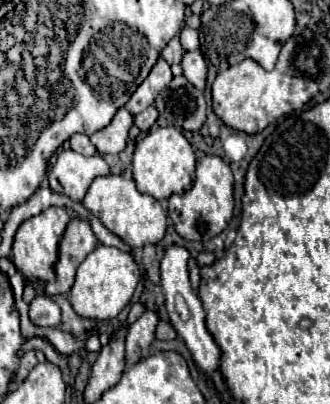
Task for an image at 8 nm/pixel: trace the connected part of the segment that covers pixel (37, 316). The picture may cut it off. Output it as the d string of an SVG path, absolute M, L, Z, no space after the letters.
M38 295L30 303L30 319L38 327L58 327L60 323L60 307L54 299L46 295Z

